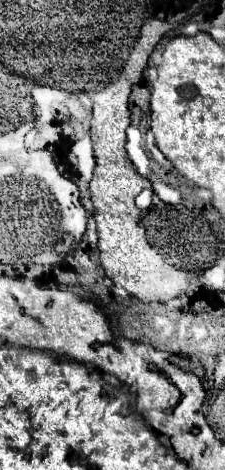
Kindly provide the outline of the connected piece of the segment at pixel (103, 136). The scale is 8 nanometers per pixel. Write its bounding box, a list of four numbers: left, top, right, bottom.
[89,57,151,221]

